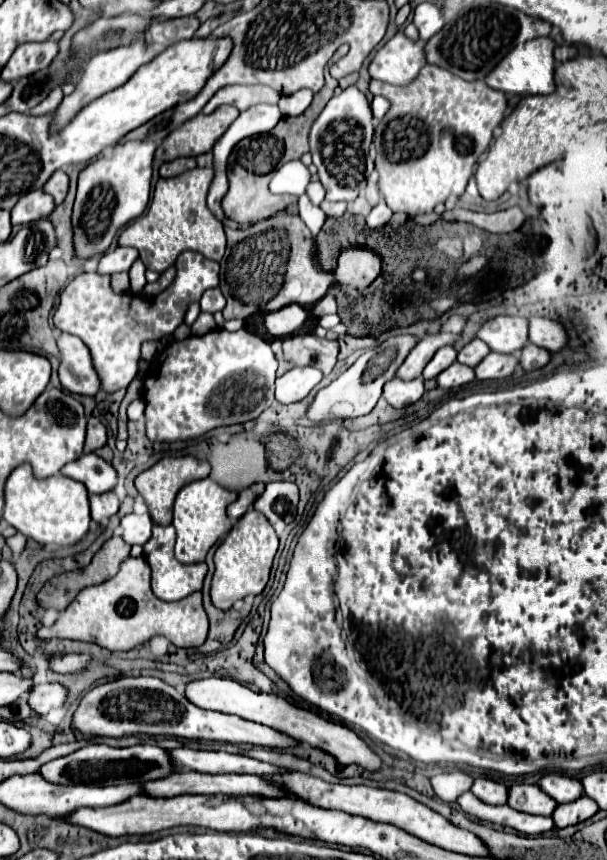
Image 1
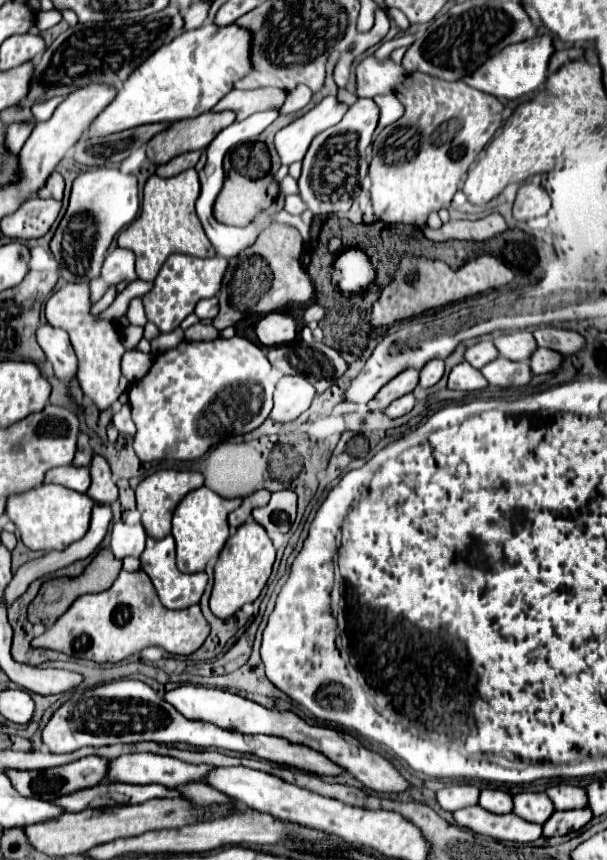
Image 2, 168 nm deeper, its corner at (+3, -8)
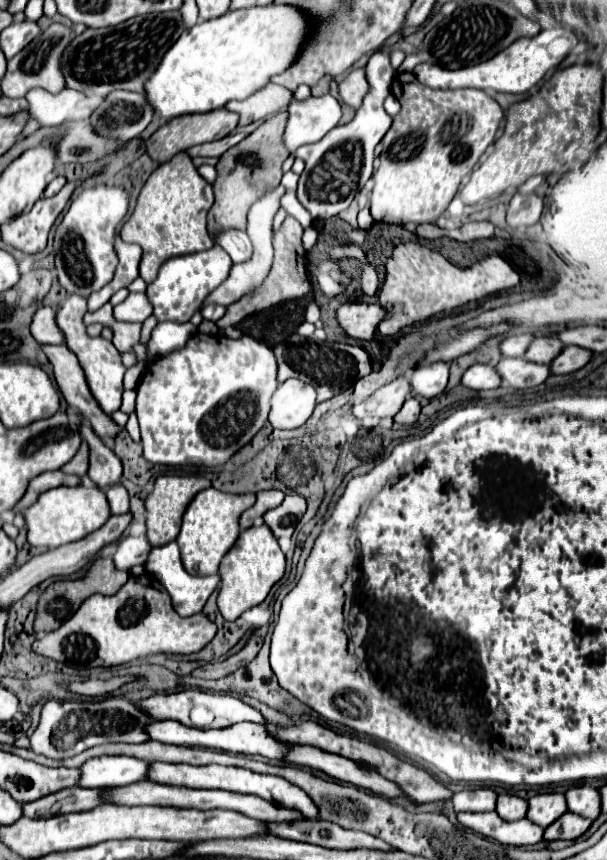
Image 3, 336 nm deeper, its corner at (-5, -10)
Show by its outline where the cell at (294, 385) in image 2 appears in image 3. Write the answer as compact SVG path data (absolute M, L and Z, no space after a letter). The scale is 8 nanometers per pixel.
M290 378L278 386L272 396L270 424L274 428L300 428L316 406L316 390L296 378Z

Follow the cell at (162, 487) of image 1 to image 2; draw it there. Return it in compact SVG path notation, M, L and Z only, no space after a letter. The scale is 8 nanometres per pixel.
M160 470L152 476L144 478L140 486L136 488L136 504L138 512L142 514L142 526L146 534L154 540L160 540L170 534L170 520L174 514L174 508L180 504L180 500L190 492L204 484L204 478L200 472L178 472L178 470Z

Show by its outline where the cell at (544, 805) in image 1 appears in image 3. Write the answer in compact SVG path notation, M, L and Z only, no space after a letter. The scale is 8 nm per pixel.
M538 794L528 800L528 814L526 818L534 824L548 828L554 820L558 820L566 812L564 794Z

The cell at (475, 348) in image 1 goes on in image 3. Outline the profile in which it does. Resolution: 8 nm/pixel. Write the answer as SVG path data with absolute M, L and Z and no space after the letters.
M514 334L514 336L506 336L500 342L500 354L502 356L512 356L512 358L520 358L524 356L530 340L534 338L534 334Z

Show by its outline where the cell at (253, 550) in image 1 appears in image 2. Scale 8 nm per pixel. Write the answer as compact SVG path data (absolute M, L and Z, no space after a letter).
M258 522L242 524L236 530L236 534L228 538L214 566L214 588L210 596L212 614L216 614L218 618L230 618L244 604L254 602L260 596L262 588L266 586L274 560L276 560L276 548L268 538L266 530Z

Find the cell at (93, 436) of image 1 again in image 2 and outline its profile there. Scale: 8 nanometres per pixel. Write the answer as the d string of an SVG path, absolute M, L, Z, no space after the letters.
M80 434L78 436L78 450L76 450L76 456L72 460L74 466L90 466L90 460L92 460L94 452L88 444L88 436L86 434Z

